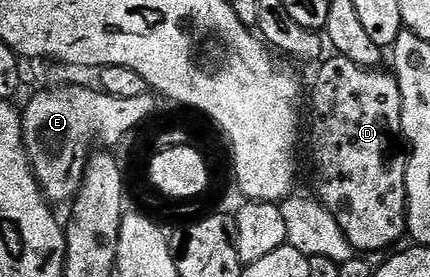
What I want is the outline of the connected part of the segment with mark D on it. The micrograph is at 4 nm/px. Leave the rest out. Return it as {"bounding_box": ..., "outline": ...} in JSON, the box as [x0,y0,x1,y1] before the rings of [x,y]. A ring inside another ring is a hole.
{"bounding_box":[311,55,409,255],"outline":[[[338,55],[329,57],[318,66],[319,74],[316,75],[315,86],[311,89],[311,157],[315,160],[313,193],[329,215],[337,221],[345,239],[355,251],[371,255],[367,253],[379,253],[387,248],[390,250],[398,246],[398,241],[407,233],[409,149],[403,136],[403,108],[399,84],[390,72],[379,73],[383,71],[366,69],[364,65],[357,65]]]}

